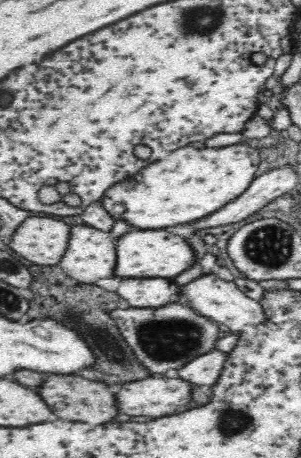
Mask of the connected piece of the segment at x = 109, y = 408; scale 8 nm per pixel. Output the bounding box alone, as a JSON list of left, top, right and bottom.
[38,378,118,424]

